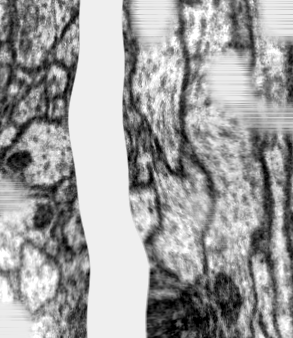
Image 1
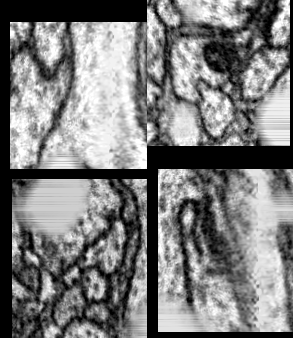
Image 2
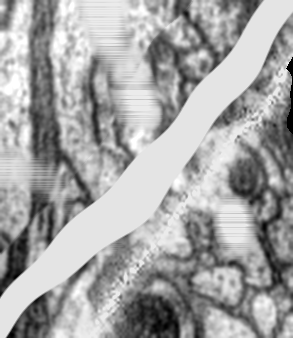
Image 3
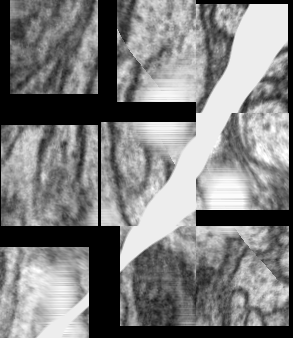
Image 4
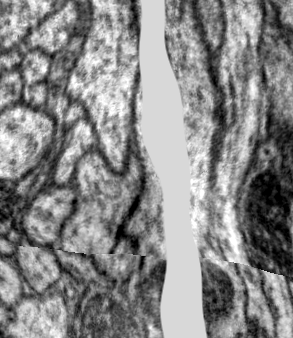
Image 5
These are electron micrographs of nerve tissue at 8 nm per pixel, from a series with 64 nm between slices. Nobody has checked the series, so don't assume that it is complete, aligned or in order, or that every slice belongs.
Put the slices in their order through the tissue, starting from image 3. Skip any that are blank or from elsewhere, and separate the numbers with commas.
3, 1, 5, 2, 4

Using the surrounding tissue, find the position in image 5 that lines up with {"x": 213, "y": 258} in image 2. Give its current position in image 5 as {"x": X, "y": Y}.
{"x": 187, "y": 61}

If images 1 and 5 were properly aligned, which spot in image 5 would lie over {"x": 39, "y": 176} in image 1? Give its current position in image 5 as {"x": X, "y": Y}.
{"x": 3, "y": 170}

